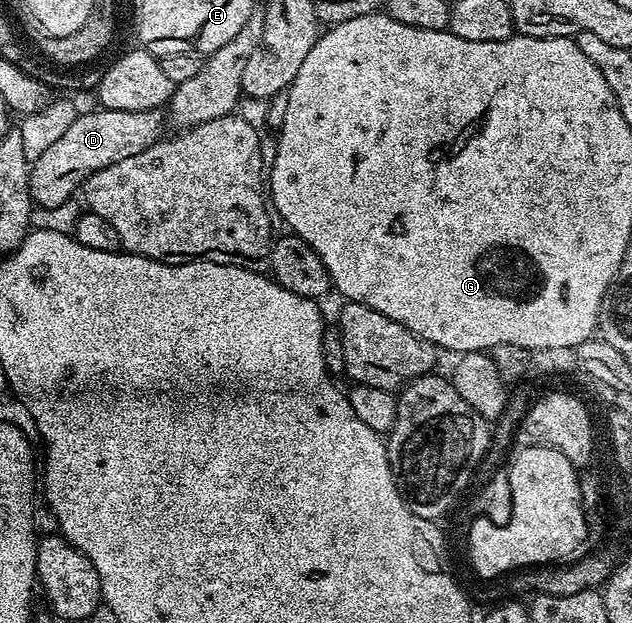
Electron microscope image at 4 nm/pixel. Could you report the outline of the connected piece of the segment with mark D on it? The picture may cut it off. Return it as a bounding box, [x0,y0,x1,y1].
[29,109,167,207]

